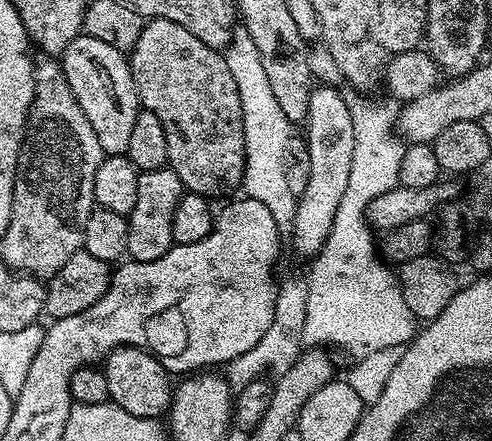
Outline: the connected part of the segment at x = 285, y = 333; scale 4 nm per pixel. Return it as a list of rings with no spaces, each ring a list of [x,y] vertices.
[[[305,279],[286,280],[278,284],[276,310],[272,314],[272,326],[262,335],[252,350],[244,350],[236,359],[225,365],[224,376],[231,389],[237,390],[263,378],[277,378],[292,370],[292,362],[304,351],[304,318],[307,317],[308,290]]]

